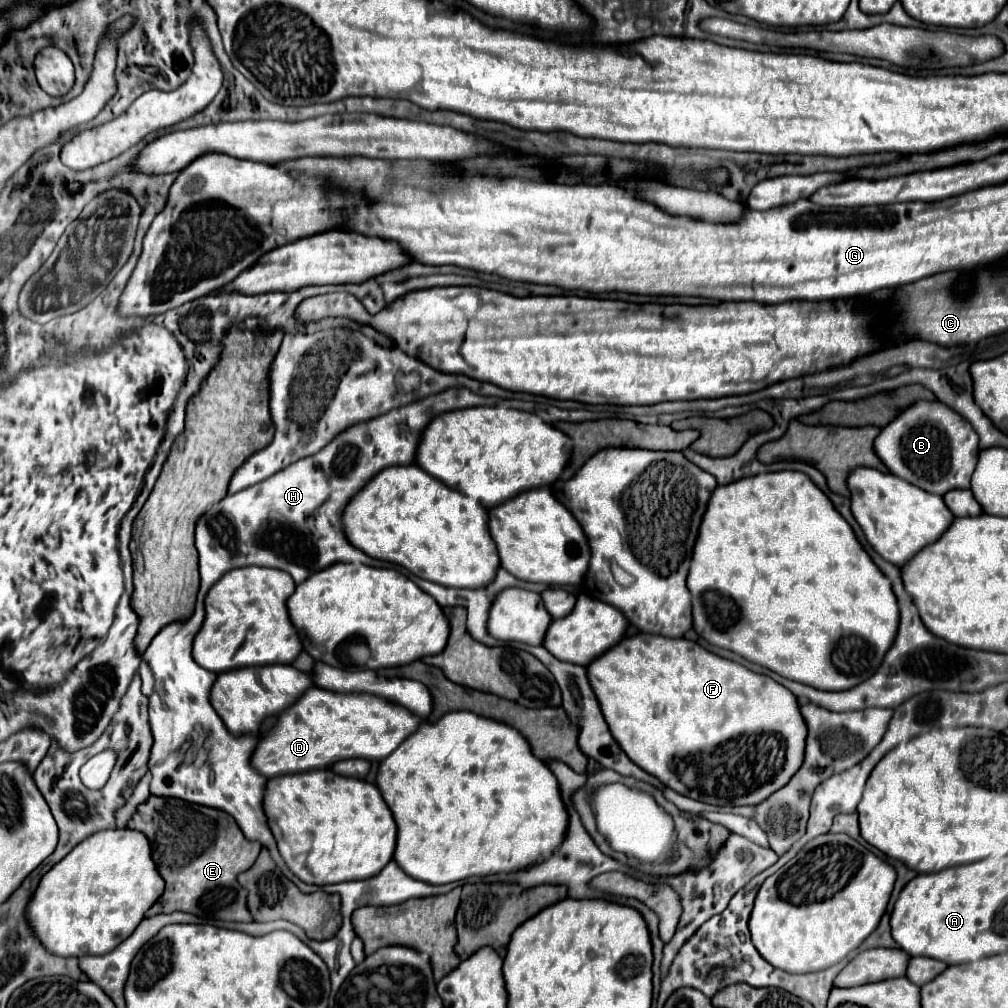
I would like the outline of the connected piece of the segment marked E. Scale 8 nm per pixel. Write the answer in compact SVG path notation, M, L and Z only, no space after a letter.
M151 795L147 803L137 807L137 813L131 817L127 827L143 831L149 837L153 861L165 879L165 893L147 911L147 915L183 911L219 921L253 921L247 909L247 889L239 885L237 875L251 869L261 845L257 841L245 841L245 835L233 817L181 799Z

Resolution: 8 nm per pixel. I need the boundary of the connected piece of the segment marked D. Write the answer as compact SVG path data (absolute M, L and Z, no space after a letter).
M307 689L295 707L279 713L277 723L261 737L253 751L253 767L267 779L303 773L311 769L327 769L337 761L361 757L381 761L393 753L417 727L421 719L401 705L389 703L369 693L331 693L325 689Z

